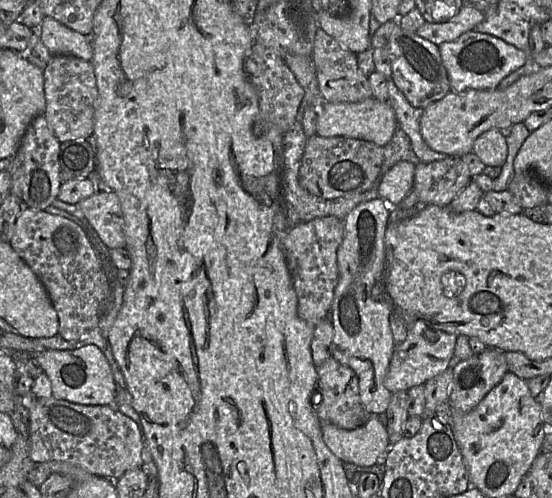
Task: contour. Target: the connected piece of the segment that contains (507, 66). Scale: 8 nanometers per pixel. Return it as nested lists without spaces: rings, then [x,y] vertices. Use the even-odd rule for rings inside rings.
[[[475,30],[465,32],[454,41],[440,44],[439,52],[452,92],[462,92],[468,89],[496,89],[507,75],[527,61],[524,51],[500,38]]]

